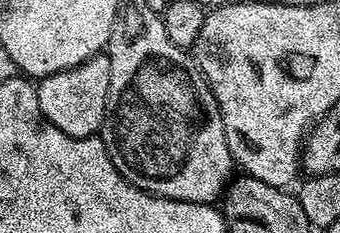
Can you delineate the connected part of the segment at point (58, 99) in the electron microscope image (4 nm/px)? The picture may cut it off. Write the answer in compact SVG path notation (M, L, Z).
M107 52L95 53L90 59L78 63L69 69L63 69L57 73L52 73L49 77L39 78L36 85L38 103L42 107L42 115L58 131L66 131L66 135L71 137L95 137L104 126L104 116L106 115L106 103L108 102L108 92L110 91L110 59Z

